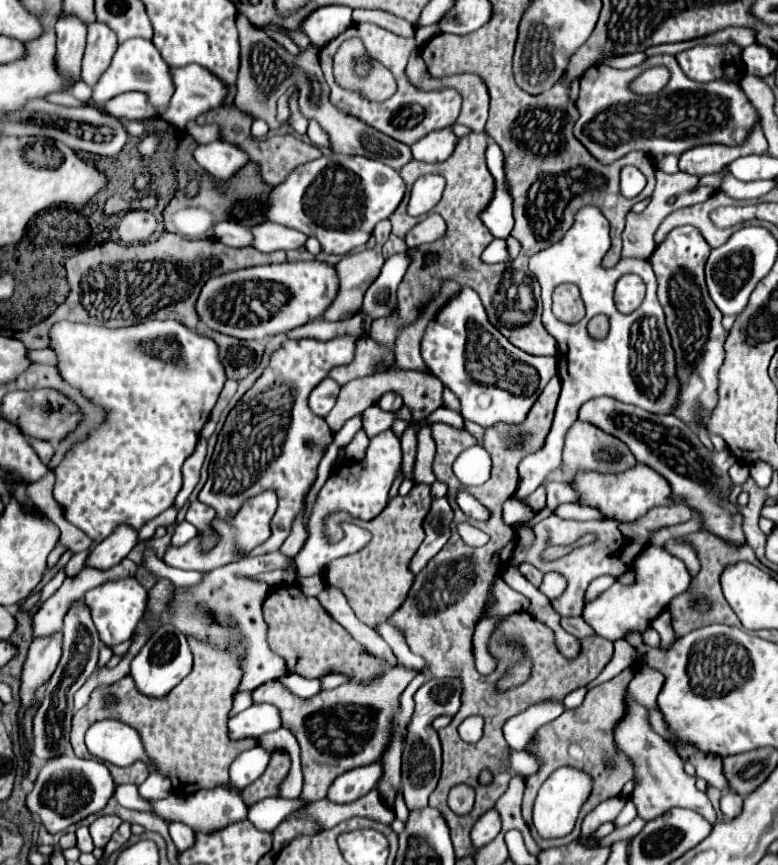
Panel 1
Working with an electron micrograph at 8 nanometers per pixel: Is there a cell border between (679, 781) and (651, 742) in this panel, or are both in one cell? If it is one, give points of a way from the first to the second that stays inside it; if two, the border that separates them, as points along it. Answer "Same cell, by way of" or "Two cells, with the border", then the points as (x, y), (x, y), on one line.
Same cell, by way of (667, 759)

